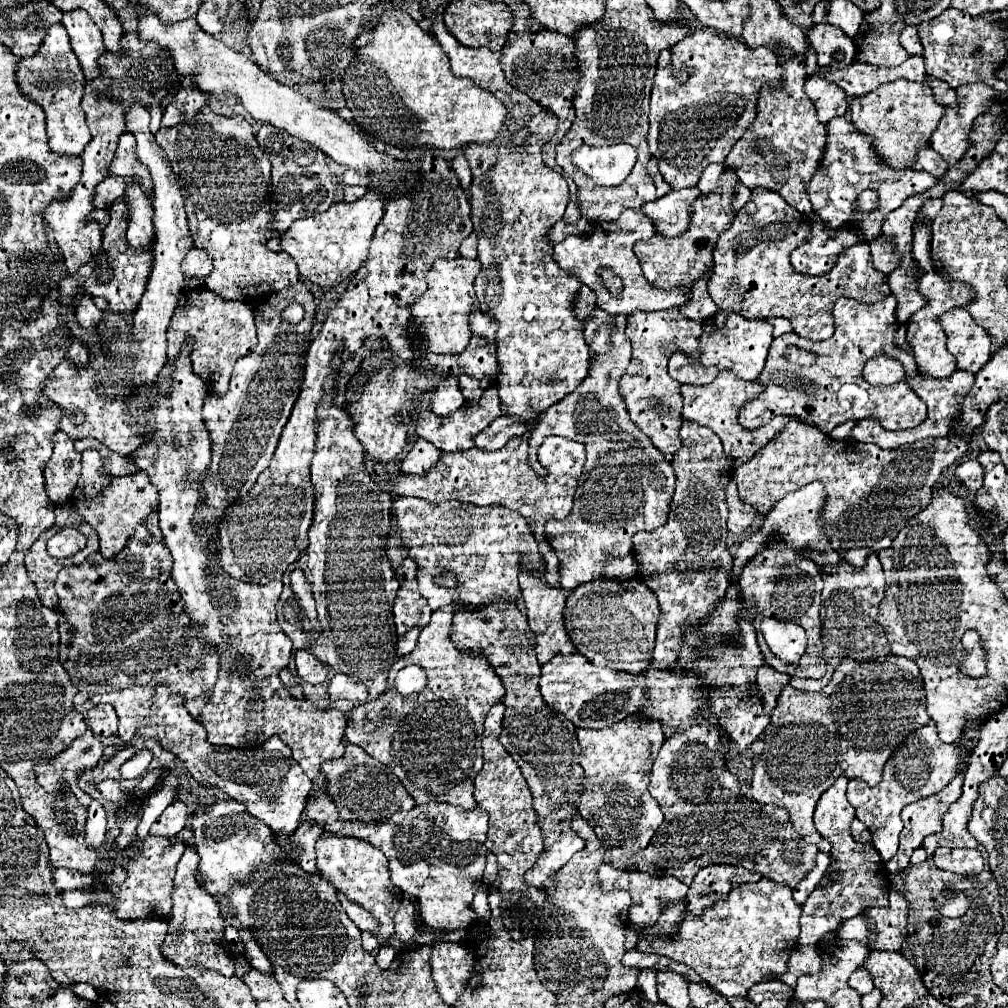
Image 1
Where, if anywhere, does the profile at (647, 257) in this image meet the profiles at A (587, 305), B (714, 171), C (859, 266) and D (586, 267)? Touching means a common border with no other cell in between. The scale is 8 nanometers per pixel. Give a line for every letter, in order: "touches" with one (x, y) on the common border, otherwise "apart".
A: apart
B: touches (717, 184)
C: touches (716, 242)
D: touches (645, 276)

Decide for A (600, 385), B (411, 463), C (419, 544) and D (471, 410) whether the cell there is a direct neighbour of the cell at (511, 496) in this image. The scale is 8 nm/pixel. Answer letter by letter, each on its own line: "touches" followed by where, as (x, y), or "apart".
A: touches (547, 469)
B: touches (424, 473)
C: touches (469, 503)
D: touches (457, 451)

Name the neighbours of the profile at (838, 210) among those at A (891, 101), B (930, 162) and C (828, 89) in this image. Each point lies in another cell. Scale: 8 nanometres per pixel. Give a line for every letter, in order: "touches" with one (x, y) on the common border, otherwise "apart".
A: touches (875, 148)
B: touches (928, 173)
C: touches (835, 117)

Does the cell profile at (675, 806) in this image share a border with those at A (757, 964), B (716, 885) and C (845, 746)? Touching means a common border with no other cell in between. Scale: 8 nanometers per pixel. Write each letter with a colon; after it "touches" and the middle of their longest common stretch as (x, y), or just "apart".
A: touches (777, 882)
B: touches (726, 864)
C: touches (791, 822)

